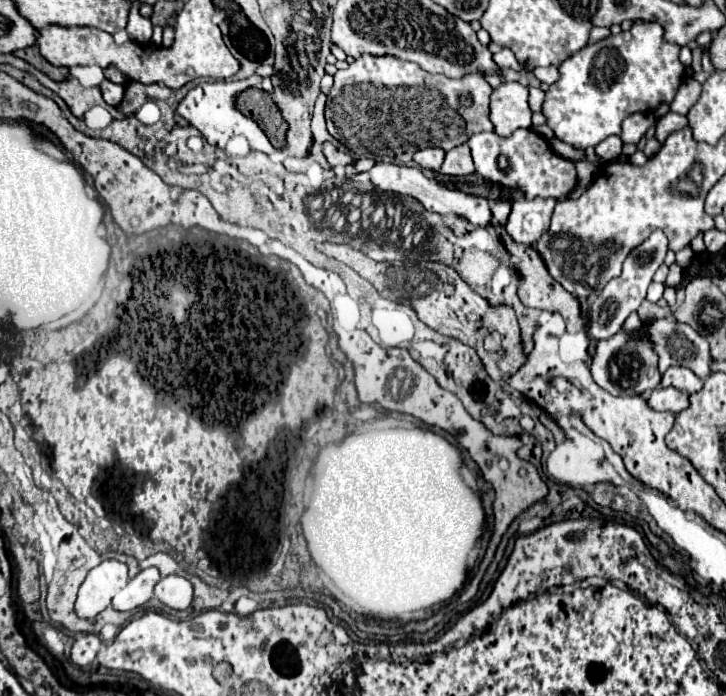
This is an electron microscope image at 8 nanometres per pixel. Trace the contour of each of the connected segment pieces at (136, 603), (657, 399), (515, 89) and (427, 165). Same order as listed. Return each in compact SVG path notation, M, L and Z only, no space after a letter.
M156 567L142 569L134 579L128 581L128 585L116 593L116 597L112 599L112 607L116 611L132 611L144 605L154 595L154 585L158 583L158 579L160 573Z
M666 387L666 389L654 389L648 397L648 403L652 409L656 411L670 411L670 413L680 413L688 407L688 395L678 391L678 389L672 389L672 387Z
M502 83L490 95L490 119L496 133L502 137L512 135L520 127L530 127L530 107L528 89L520 83Z
M428 147L428 149L420 149L414 153L414 161L422 167L422 169L432 169L438 171L442 161L444 161L444 151L436 149L436 147Z

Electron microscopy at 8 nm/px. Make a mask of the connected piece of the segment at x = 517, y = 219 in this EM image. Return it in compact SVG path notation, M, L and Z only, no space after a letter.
M522 199L512 205L506 231L516 243L534 245L544 231L548 231L556 199Z

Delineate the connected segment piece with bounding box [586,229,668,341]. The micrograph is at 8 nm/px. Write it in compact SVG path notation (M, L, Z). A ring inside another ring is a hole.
M656 229L642 245L638 245L636 249L632 249L632 253L624 261L622 275L616 277L616 279L612 279L600 291L600 295L594 297L592 311L590 311L590 323L588 323L588 329L586 329L588 339L592 337L594 341L602 341L602 339L610 339L612 335L616 335L620 331L620 327L624 325L626 317L632 311L636 311L640 307L640 303L644 301L646 289L652 283L652 277L654 277L656 269L664 263L666 251L668 251L668 239L666 239L666 235L660 229Z

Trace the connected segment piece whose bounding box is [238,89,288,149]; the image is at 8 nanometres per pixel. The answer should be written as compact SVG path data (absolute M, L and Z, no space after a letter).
M248 89L238 97L238 107L244 115L252 117L264 129L276 149L282 149L286 145L288 123L284 121L270 93L266 93L264 89Z

